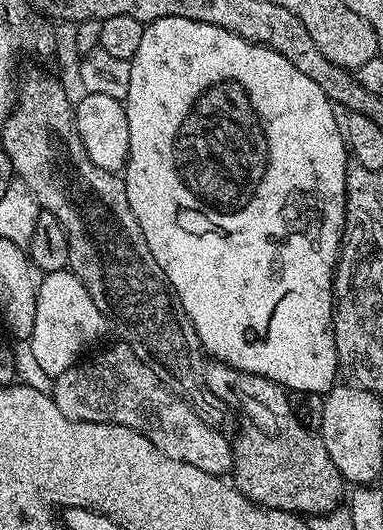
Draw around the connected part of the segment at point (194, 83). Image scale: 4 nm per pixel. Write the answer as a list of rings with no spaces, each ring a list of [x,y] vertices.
[[[161,17],[146,24],[141,46],[129,62],[129,93],[125,100],[129,117],[129,157],[121,178],[129,197],[129,209],[133,209],[133,217],[137,217],[141,233],[145,233],[145,241],[157,265],[167,272],[189,321],[193,321],[200,348],[212,360],[227,363],[239,371],[272,379],[284,389],[314,391],[320,386],[318,383],[334,384],[337,379],[335,374],[340,374],[341,364],[335,344],[333,284],[347,208],[345,177],[349,148],[341,130],[341,119],[335,116],[336,108],[331,98],[321,89],[321,85],[305,77],[297,65],[289,65],[281,53],[261,43],[250,43],[248,39],[217,25],[189,21],[189,17]]]

